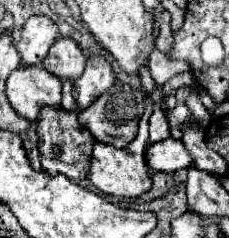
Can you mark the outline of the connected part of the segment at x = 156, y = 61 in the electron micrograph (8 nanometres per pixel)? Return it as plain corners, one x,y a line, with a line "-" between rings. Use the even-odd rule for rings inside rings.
154,19
154,51
150,55
150,75
156,85
164,85
170,77
178,75
180,71
190,71
190,65
186,61
172,61
164,53
160,53
156,47
156,40
160,33
160,23

